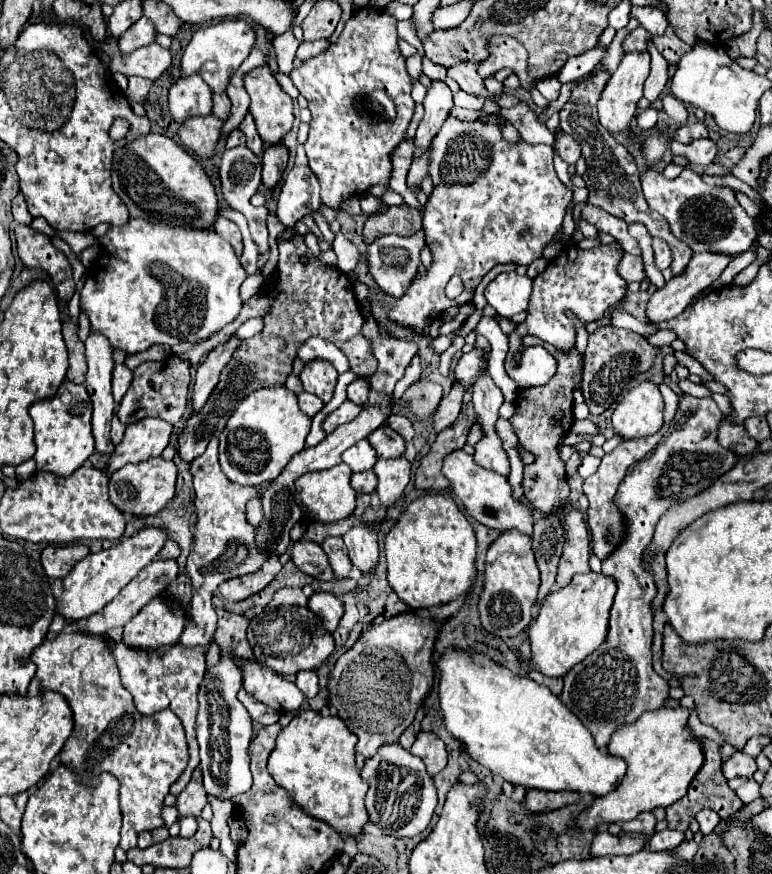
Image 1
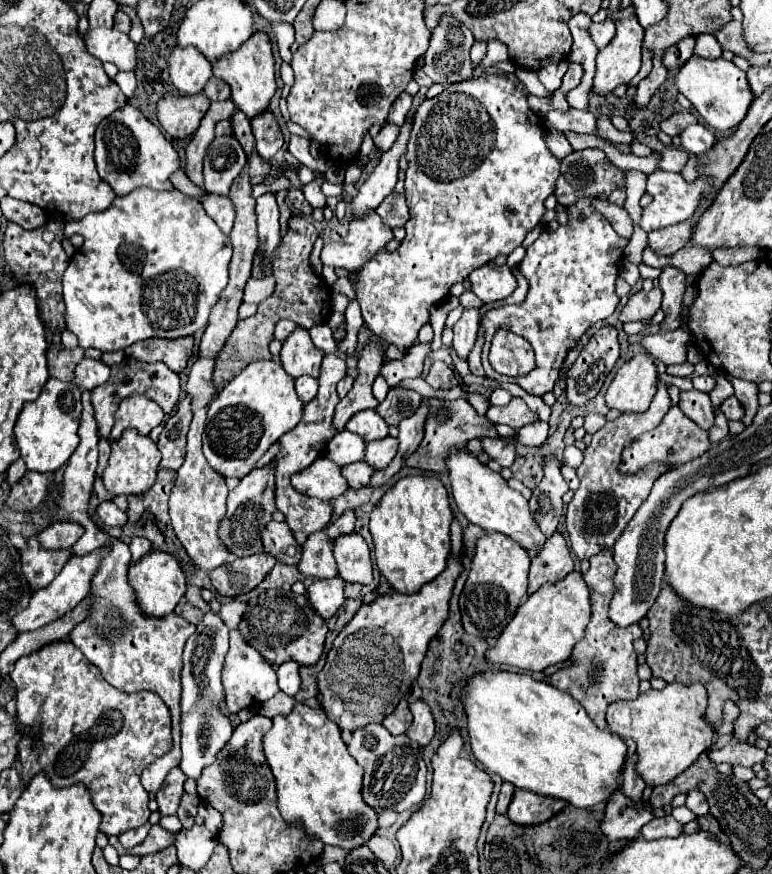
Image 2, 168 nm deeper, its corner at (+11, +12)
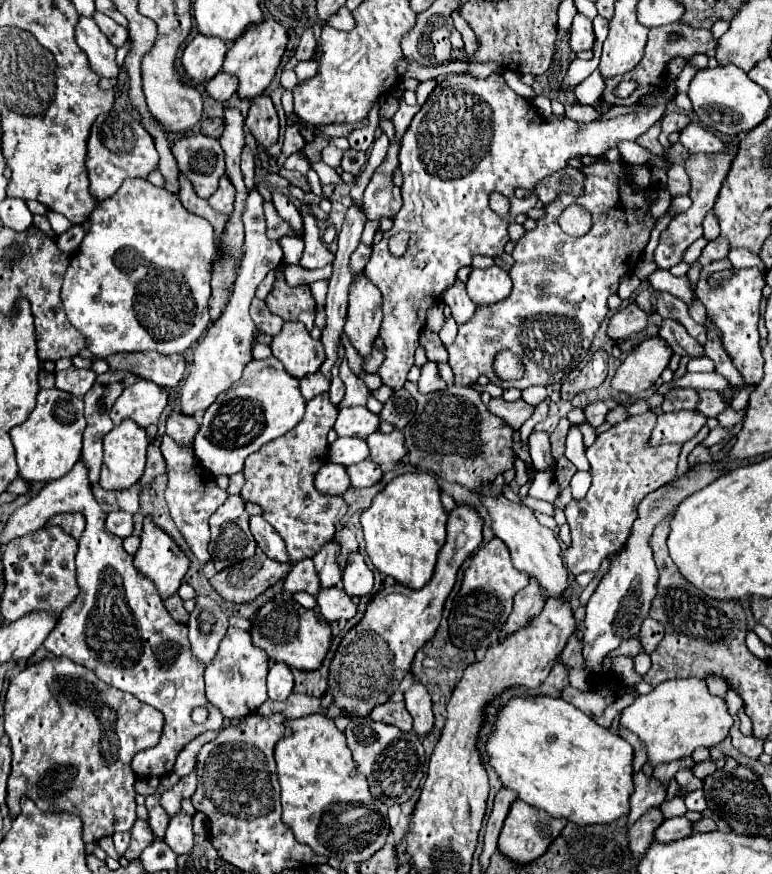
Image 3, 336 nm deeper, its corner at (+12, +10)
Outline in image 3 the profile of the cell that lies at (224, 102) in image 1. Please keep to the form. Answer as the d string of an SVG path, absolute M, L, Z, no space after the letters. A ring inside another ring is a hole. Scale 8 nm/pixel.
M226 72L216 74L216 78L208 80L208 84L206 84L206 92L218 102L226 102L236 90L238 90L238 78L234 74L226 74Z

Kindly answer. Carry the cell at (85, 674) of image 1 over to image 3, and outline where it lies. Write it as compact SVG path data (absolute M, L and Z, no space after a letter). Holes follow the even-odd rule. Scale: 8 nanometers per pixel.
M46 658L38 664L28 664L22 672L18 672L12 680L10 680L10 686L8 686L8 692L6 692L6 704L4 704L4 728L6 728L6 734L10 738L10 748L12 748L12 772L10 772L10 778L8 778L8 796L6 796L6 806L10 810L10 816L16 818L20 814L20 798L32 798L32 802L36 802L36 806L42 810L42 812L68 812L68 814L76 814L80 816L82 820L82 838L84 842L98 842L102 836L112 836L114 832L124 832L124 830L130 830L132 828L132 822L138 818L136 816L136 802L134 802L134 796L136 796L136 790L134 790L134 782L136 782L136 776L130 768L130 762L132 758L136 756L138 750L144 750L148 746L154 746L156 740L160 740L160 730L164 726L164 716L148 706L148 704L142 704L140 700L132 698L130 694L124 694L112 686L108 686L106 682L98 680L96 674L80 664L74 664L72 660L66 660L66 658Z

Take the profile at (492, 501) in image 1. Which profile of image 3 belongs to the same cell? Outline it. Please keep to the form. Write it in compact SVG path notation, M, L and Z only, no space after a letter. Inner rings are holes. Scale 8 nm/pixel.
M484 484L484 488L480 490L480 496L492 518L492 532L508 546L514 568L528 574L530 578L534 578L540 584L546 600L562 598L568 588L568 570L564 566L564 558L560 554L560 544L558 544L554 532L550 528L540 526L536 516L532 514L532 510L528 510L526 506L514 504L514 502L506 500L504 496L488 496L488 490L490 490L490 484Z

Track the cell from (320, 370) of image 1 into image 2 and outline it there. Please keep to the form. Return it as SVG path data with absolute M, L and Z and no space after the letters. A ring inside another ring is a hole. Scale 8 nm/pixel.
M301 326L295 328L281 348L281 364L291 378L299 378L303 374L319 378L323 356L325 354L311 342L307 328Z

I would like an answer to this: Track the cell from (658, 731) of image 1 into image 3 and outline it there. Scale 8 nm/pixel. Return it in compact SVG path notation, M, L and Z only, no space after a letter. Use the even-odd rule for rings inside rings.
M672 678L664 680L652 688L646 696L636 696L636 700L624 708L620 714L620 724L634 732L648 746L648 760L652 764L668 764L672 760L690 756L698 746L720 744L732 726L724 698L708 692L704 680L698 678Z

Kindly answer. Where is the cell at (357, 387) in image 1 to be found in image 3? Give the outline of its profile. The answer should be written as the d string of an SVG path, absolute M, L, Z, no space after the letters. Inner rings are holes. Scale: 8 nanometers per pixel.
M332 378L332 386L330 386L328 394L330 394L330 402L334 406L338 406L342 402L342 398L344 398L344 384L342 384L340 378Z

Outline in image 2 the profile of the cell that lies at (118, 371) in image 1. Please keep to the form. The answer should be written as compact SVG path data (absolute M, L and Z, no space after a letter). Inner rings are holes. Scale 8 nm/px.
M83 358L81 364L75 368L75 384L83 388L97 388L109 380L111 368L103 360L93 360L93 358Z

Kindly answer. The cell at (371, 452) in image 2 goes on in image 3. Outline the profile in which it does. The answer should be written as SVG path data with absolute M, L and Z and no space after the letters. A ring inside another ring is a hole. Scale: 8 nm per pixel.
M394 430L390 434L374 432L366 438L366 444L370 448L370 460L380 464L380 466L396 464L406 456L404 436L400 430Z

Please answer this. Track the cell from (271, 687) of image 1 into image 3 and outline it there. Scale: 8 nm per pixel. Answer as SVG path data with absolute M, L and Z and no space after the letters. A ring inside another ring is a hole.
M230 626L226 636L220 642L220 648L214 660L206 666L204 680L206 680L206 698L210 704L218 706L222 716L228 720L244 718L256 712L266 700L266 674L268 674L268 656L264 650L252 644L248 632Z

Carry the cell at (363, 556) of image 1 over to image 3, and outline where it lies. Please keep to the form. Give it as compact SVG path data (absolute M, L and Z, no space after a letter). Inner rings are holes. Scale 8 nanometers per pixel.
M360 552L352 554L352 558L348 558L348 566L344 568L344 574L342 574L342 584L344 584L344 592L348 596L360 598L360 596L366 596L372 592L374 576L372 576L370 568L366 566Z

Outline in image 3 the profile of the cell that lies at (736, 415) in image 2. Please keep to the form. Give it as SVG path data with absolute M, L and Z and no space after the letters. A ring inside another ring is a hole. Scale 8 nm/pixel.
M696 390L698 392L698 412L706 414L706 416L718 416L726 404L724 404L724 398L718 394L718 392L712 392L712 390Z

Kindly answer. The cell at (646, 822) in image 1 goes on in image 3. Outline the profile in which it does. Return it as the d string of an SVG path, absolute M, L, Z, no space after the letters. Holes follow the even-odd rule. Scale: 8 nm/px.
M618 726L618 734L620 734L624 740L628 740L628 742L630 742L630 746L634 748L634 772L638 772L638 770L644 766L644 762L648 760L644 742L642 742L642 740L638 740L638 738L636 738L630 730L626 730L624 726Z

